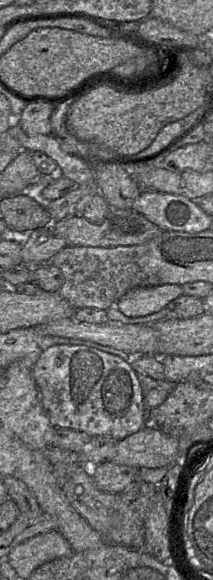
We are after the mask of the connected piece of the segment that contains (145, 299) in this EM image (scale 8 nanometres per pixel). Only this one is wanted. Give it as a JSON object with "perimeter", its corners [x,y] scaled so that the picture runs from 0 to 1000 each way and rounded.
{"perimeter":[[[770,490],[648,495],[601,502],[540,528],[601,547],[667,547],[732,540],[808,517],[859,509],[854,491]]]}

